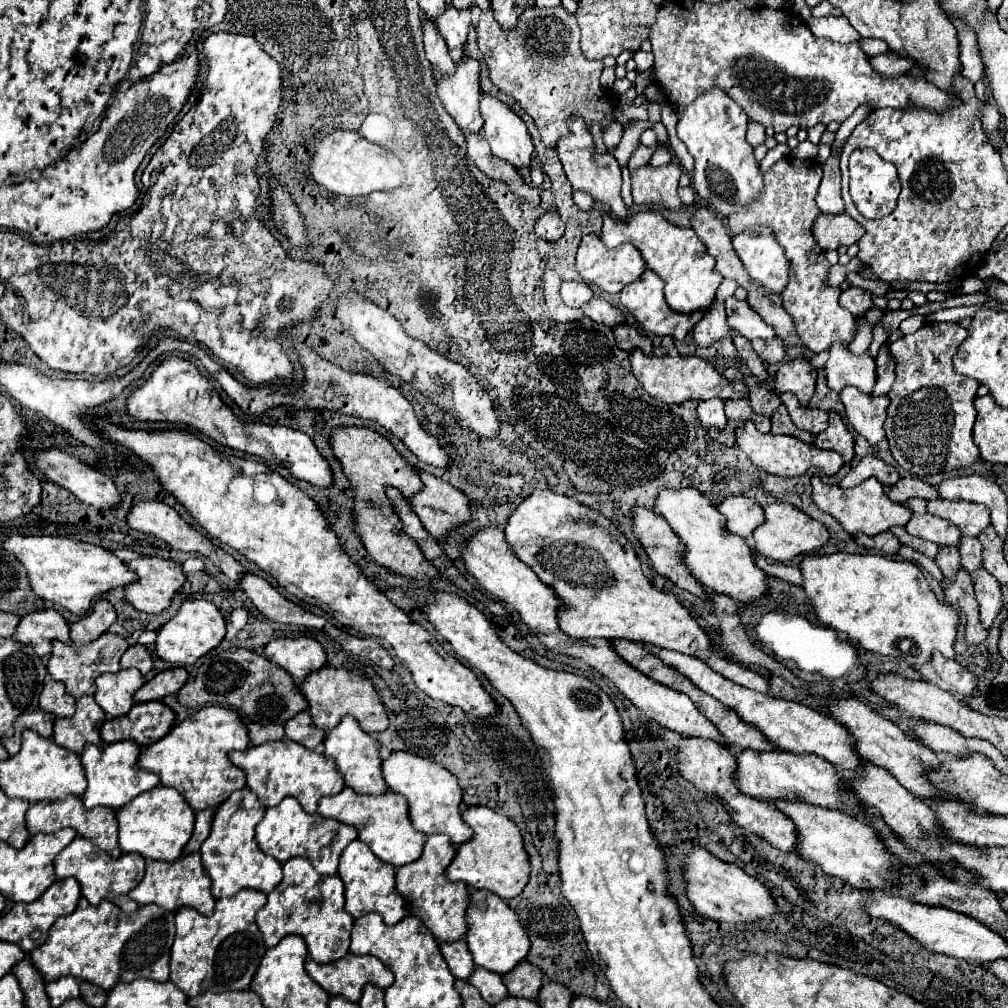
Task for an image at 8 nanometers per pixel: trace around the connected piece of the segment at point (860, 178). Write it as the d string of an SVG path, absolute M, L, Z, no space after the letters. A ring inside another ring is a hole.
M858 149L850 155L850 195L864 217L886 217L896 207L896 199L900 195L900 179L896 167L890 162L882 161L876 151Z

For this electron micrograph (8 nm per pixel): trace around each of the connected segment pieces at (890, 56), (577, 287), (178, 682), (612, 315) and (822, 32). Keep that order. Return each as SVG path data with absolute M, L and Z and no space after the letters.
M888 51L884 55L870 57L870 65L876 73L882 73L882 77L900 77L902 73L908 73L916 61L914 59L902 59L900 55Z
M566 281L560 285L560 295L568 307L582 307L592 299L592 289L582 281Z
M178 667L178 669L166 669L156 673L150 681L146 681L134 695L136 703L146 703L146 701L162 701L166 695L174 695L182 689L182 683L186 683L188 671Z
M594 297L588 305L582 307L582 311L592 319L592 321L598 321L598 323L604 323L604 325L618 325L618 323L624 323L624 313L610 305L606 299L602 297Z
M834 15L822 19L812 17L808 21L808 27L816 37L828 37L842 44L859 40L858 33L844 17L834 17Z

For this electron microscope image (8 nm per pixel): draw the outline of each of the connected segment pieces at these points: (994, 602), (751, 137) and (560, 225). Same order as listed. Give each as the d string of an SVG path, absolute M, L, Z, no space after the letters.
M984 567L976 569L976 579L974 579L974 591L976 599L980 605L980 621L986 629L990 629L994 617L1002 609L1002 593L1000 593L1000 583L986 573Z
M748 121L748 135L746 135L746 137L748 137L748 143L750 143L752 147L764 143L764 139L766 139L766 135L764 135L764 125L754 123L754 121Z
M552 209L552 211L546 211L544 215L540 215L540 217L536 219L534 231L536 231L536 235L542 237L542 239L556 241L556 239L560 239L562 233L564 233L564 221L560 219L558 211Z

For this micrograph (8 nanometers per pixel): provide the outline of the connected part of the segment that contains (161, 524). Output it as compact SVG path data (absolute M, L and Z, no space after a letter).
M158 501L136 503L136 505L130 509L130 513L128 513L128 525L130 525L132 529L136 529L136 531L150 533L150 535L154 535L154 537L164 539L164 541L166 541L172 549L176 549L176 551L182 551L182 553L200 553L200 555L208 557L214 565L220 567L220 571L222 571L226 577L230 577L230 579L234 579L234 581L238 581L238 579L242 579L242 577L246 575L246 569L242 567L240 561L236 561L236 559L234 559L230 553L226 553L222 547L214 545L206 535L202 535L200 531L192 529L192 527L190 527L172 507L168 507L166 503L158 503Z

